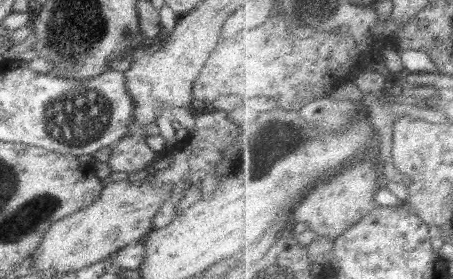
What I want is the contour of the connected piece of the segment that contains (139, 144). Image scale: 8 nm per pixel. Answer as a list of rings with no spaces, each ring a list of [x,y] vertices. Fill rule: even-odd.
[[[127,135],[112,150],[107,165],[110,171],[132,173],[148,168],[156,152],[146,143],[146,135]]]

